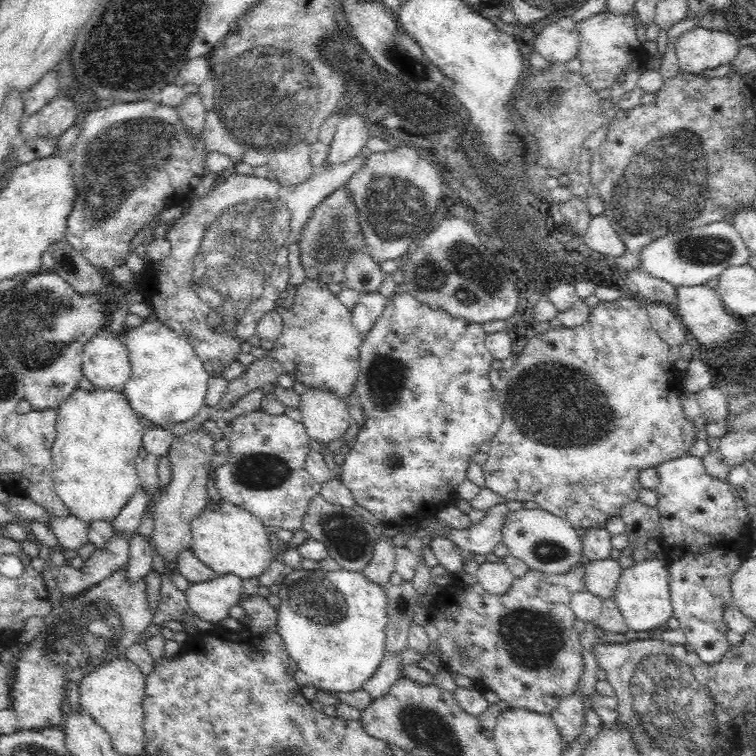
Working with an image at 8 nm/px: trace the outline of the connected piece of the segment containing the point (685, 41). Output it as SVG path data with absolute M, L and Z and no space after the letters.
M696 28L676 38L674 48L680 70L696 76L702 70L730 64L741 51L736 35Z

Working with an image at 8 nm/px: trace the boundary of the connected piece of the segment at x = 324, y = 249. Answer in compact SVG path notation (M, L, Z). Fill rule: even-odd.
M344 185L320 201L312 210L297 244L306 279L346 286L346 262L357 253L367 254L367 250L356 207L353 206L352 198L349 198Z

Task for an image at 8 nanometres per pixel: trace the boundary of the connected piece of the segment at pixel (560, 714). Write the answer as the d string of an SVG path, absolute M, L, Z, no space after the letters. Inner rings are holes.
M574 693L562 699L550 714L562 735L563 745L578 738L580 729L585 725L585 712L588 709L586 698Z

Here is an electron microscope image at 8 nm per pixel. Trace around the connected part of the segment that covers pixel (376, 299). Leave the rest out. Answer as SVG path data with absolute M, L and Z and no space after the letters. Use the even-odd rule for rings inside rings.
M379 291L360 294L359 300L351 312L356 330L363 336L368 334L386 306L387 298Z

